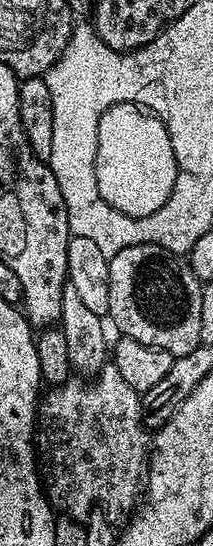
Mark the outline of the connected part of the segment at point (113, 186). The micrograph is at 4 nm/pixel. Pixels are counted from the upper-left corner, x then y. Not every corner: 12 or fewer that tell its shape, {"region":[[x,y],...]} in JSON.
{"region":[[155,114],[100,116],[95,181],[108,206],[152,215],[178,173]]}

